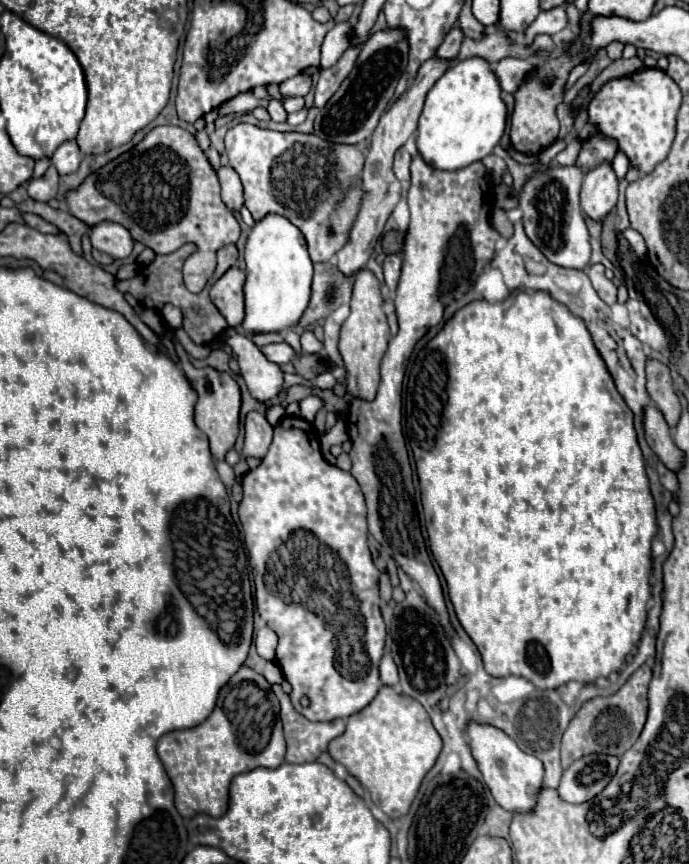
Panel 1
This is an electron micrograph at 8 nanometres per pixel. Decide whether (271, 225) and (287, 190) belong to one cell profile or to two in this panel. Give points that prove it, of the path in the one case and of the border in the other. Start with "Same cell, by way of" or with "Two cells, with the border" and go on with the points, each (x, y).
Two cells, with the border (255, 222), (263, 220), (268, 214), (286, 217), (286, 220), (294, 224), (304, 235), (308, 254), (313, 263)

